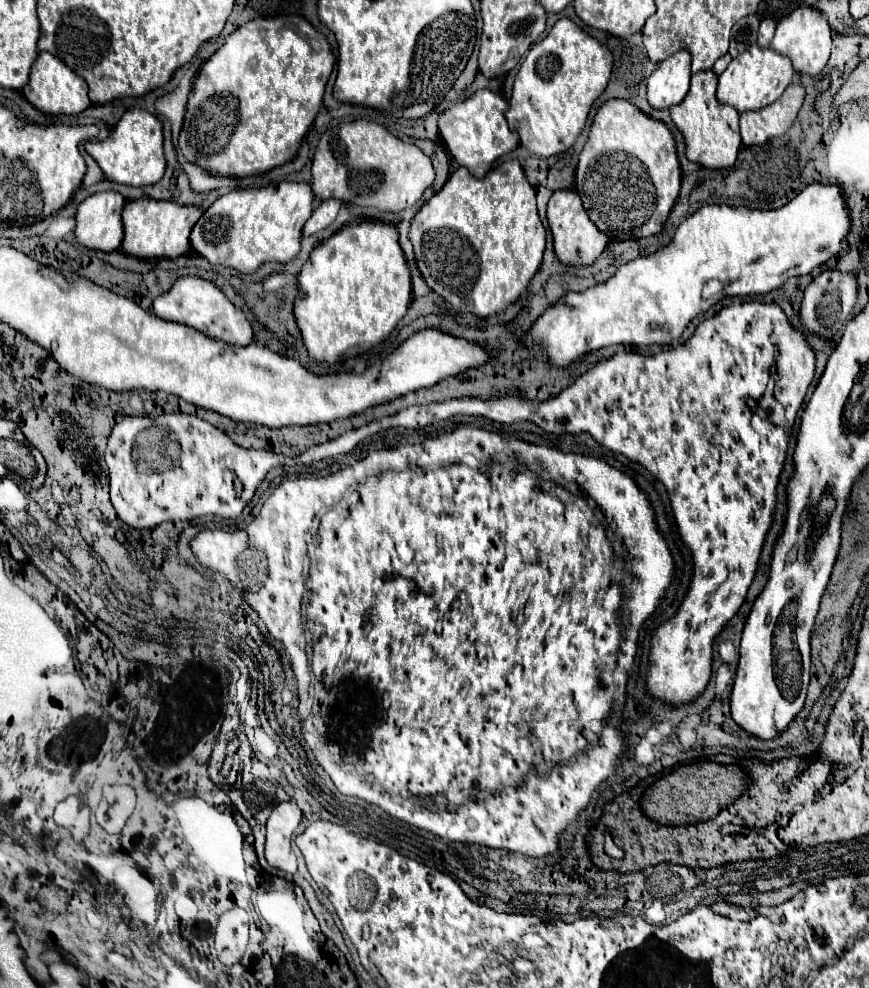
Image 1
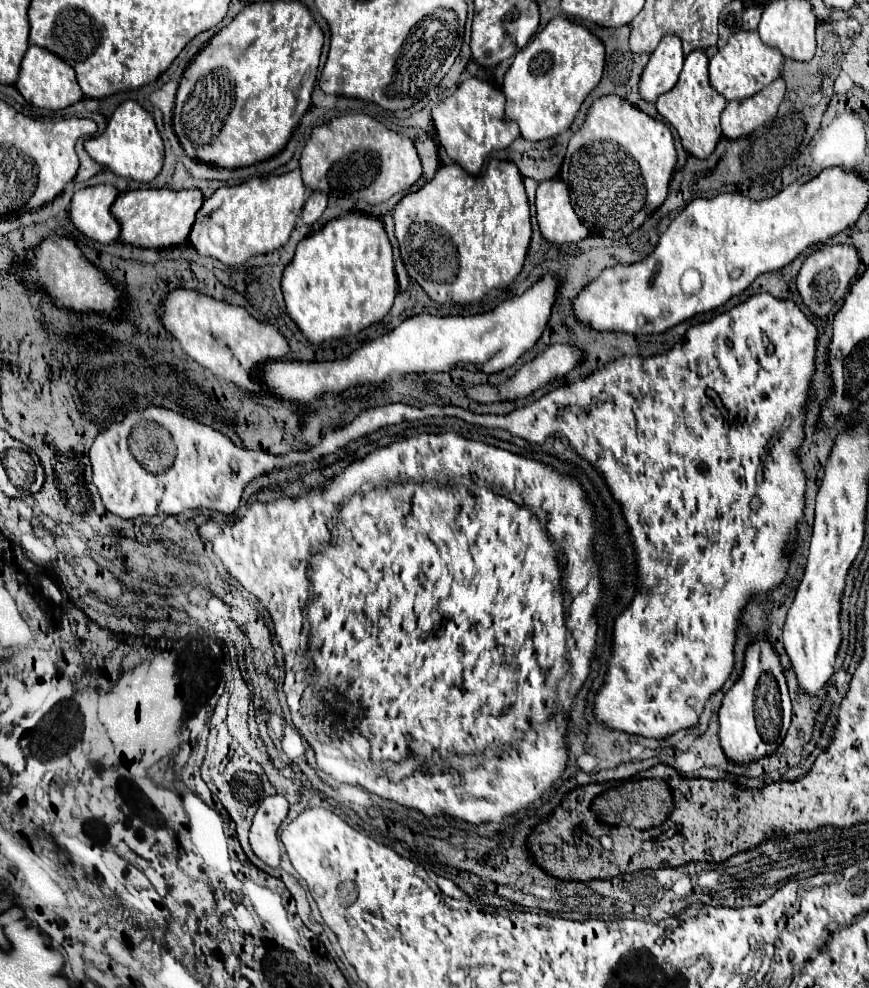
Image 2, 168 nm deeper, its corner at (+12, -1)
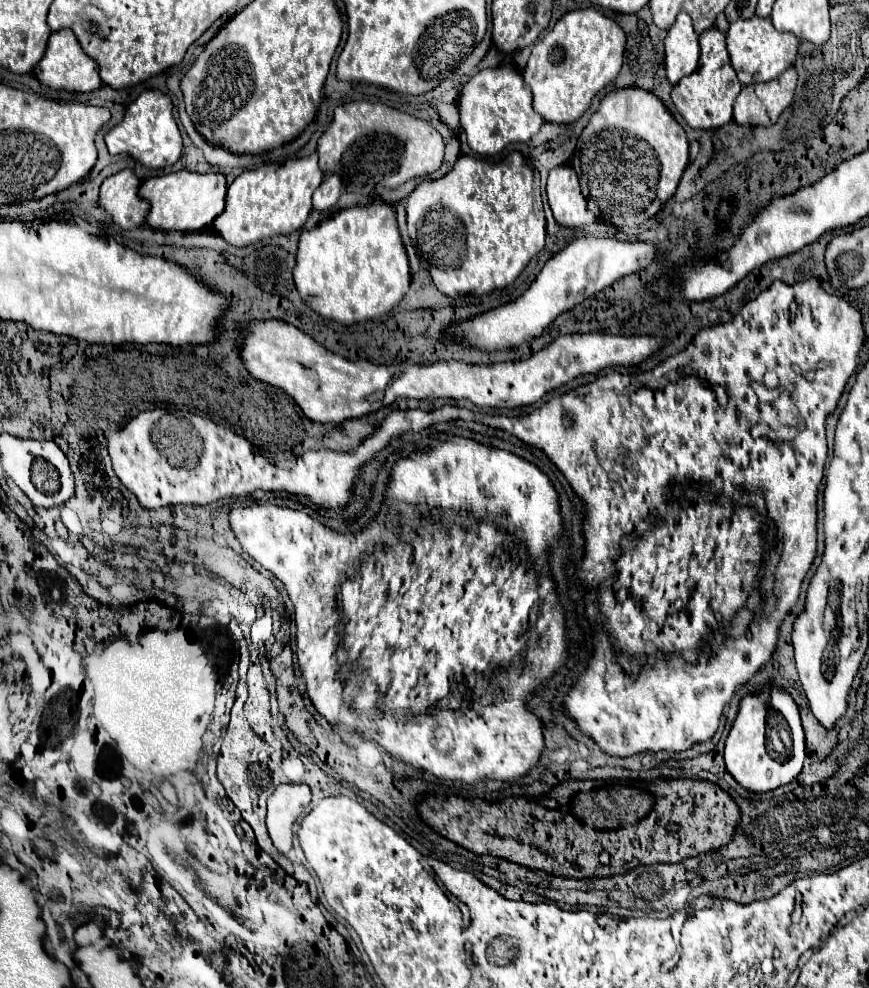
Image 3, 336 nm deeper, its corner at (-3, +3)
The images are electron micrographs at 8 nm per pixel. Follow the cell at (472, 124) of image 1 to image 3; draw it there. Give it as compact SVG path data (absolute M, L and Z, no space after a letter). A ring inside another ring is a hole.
M512 64L488 68L478 72L462 88L460 126L468 136L468 146L480 156L494 156L510 142L528 142L542 126L540 114L532 108L532 90L522 80L522 72Z

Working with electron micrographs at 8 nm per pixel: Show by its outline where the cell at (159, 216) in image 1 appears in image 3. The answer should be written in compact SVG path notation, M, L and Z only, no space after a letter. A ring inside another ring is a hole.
M172 172L164 176L154 176L142 182L140 198L150 202L150 214L146 224L160 230L178 230L178 232L198 232L208 228L216 216L222 214L226 204L226 176L216 174L198 174L198 172Z

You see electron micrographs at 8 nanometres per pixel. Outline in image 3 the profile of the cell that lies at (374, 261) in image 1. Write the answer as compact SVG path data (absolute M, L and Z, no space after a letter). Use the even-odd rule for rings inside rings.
M386 202L352 206L322 220L312 230L302 230L294 282L312 310L344 326L390 312L410 286L408 256L400 240L394 208Z

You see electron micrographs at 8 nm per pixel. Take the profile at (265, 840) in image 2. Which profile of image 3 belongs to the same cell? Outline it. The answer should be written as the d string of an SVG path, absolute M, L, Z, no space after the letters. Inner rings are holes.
M280 784L268 798L266 826L274 846L288 854L292 848L292 826L296 818L306 810L312 800L312 792L306 784Z

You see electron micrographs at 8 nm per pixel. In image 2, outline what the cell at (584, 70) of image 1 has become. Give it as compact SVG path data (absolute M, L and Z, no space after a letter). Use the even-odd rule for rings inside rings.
M563 16L553 18L521 52L517 52L513 64L505 72L503 80L503 94L507 98L505 118L517 122L521 136L529 142L541 142L559 136L561 132L571 128L571 122L575 120L583 100L599 84L603 66L605 66L605 46L597 36L593 36L581 24L573 24Z

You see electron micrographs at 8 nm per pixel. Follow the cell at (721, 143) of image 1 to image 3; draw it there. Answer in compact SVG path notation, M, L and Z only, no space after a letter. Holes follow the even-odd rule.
M712 26L712 28L708 28L708 32L702 32L700 46L702 46L700 64L690 76L684 76L678 84L674 84L672 102L692 128L710 130L710 128L728 124L732 120L732 104L734 104L738 92L742 90L742 84L732 68L728 52L726 52L726 34L722 30Z

